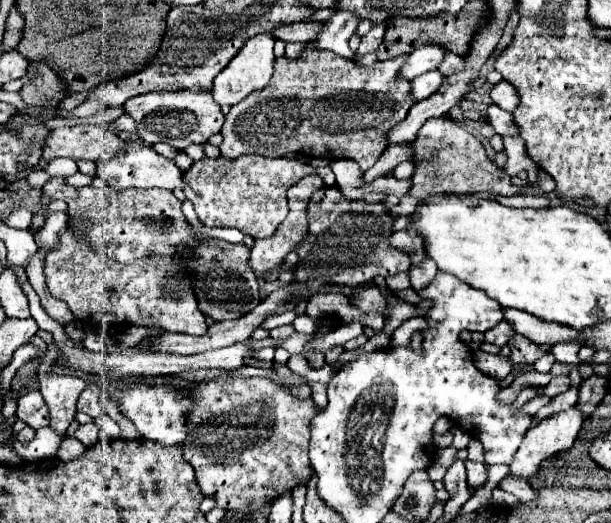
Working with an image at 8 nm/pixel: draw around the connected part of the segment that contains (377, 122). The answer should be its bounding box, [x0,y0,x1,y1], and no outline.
[220,48,414,172]

